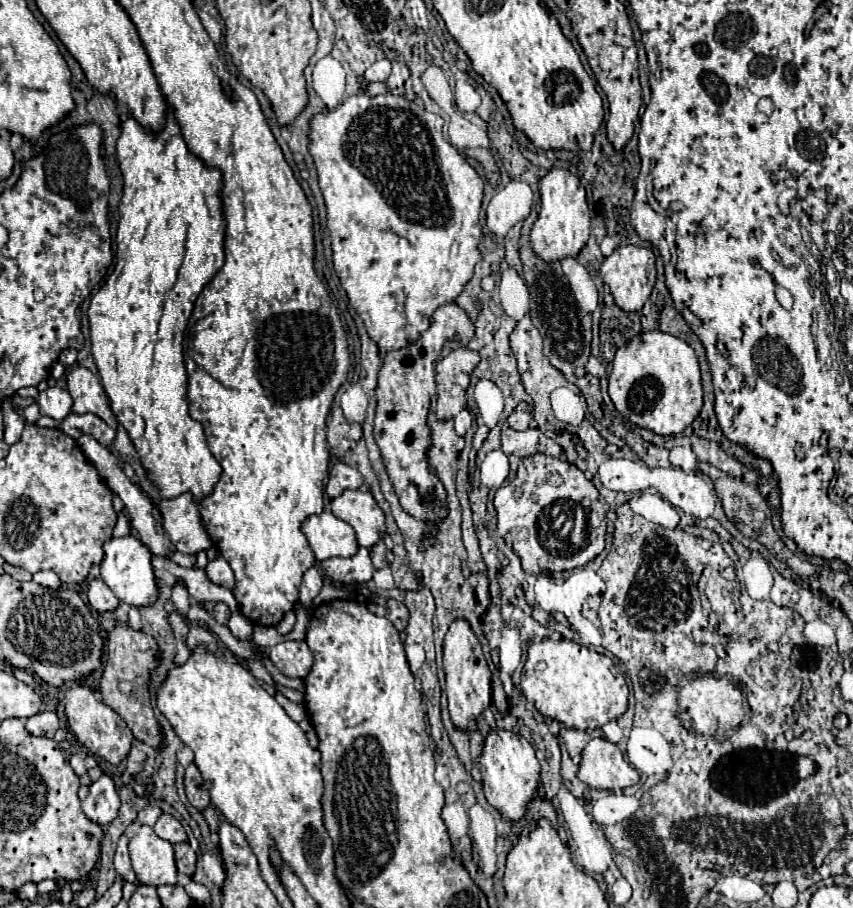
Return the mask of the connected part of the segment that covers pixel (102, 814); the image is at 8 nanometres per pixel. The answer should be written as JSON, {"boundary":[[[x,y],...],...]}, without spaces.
{"boundary":[[[102,773],[102,777],[90,785],[88,797],[82,801],[82,811],[94,823],[108,825],[112,819],[116,819],[118,809],[120,809],[120,797],[116,785],[110,775]]]}

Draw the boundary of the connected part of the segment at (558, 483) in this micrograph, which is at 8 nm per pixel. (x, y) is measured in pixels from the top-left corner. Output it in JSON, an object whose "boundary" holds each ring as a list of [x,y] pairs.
{"boundary":[[[542,453],[526,457],[518,465],[516,477],[496,491],[494,507],[498,535],[520,557],[526,573],[554,573],[558,571],[558,565],[562,571],[574,569],[586,565],[604,551],[608,505],[600,497],[594,483],[568,461],[560,461]]]}

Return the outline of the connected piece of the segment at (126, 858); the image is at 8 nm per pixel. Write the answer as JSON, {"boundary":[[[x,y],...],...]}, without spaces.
{"boundary":[[[122,835],[120,841],[118,841],[118,847],[116,847],[116,871],[118,875],[122,875],[126,881],[130,883],[138,883],[136,881],[136,875],[132,871],[132,865],[130,865],[130,855],[128,855],[128,837]]]}

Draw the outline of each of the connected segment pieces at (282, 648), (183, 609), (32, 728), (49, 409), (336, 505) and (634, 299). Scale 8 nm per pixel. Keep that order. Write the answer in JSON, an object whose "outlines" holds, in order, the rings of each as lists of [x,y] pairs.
{"outlines":[[[[282,641],[268,649],[268,657],[272,663],[288,677],[304,679],[314,663],[314,655],[310,653],[306,641]]],[[[176,585],[172,587],[172,603],[174,603],[178,615],[182,619],[186,619],[186,613],[190,609],[190,595],[188,595],[186,587],[176,587]]],[[[38,713],[34,717],[26,719],[26,729],[30,735],[36,737],[54,737],[54,733],[58,731],[58,717],[56,713]]],[[[50,387],[46,391],[40,391],[38,395],[38,405],[40,405],[40,413],[48,415],[56,421],[62,421],[70,411],[72,411],[72,397],[66,389],[60,387]]],[[[344,491],[332,499],[332,513],[354,527],[360,547],[370,549],[386,535],[384,513],[368,491]]],[[[636,245],[618,247],[610,257],[604,259],[604,263],[600,267],[600,275],[602,275],[604,283],[610,287],[610,293],[622,311],[640,311],[652,293],[650,287],[656,281],[654,253],[646,247],[636,247]]]]}

